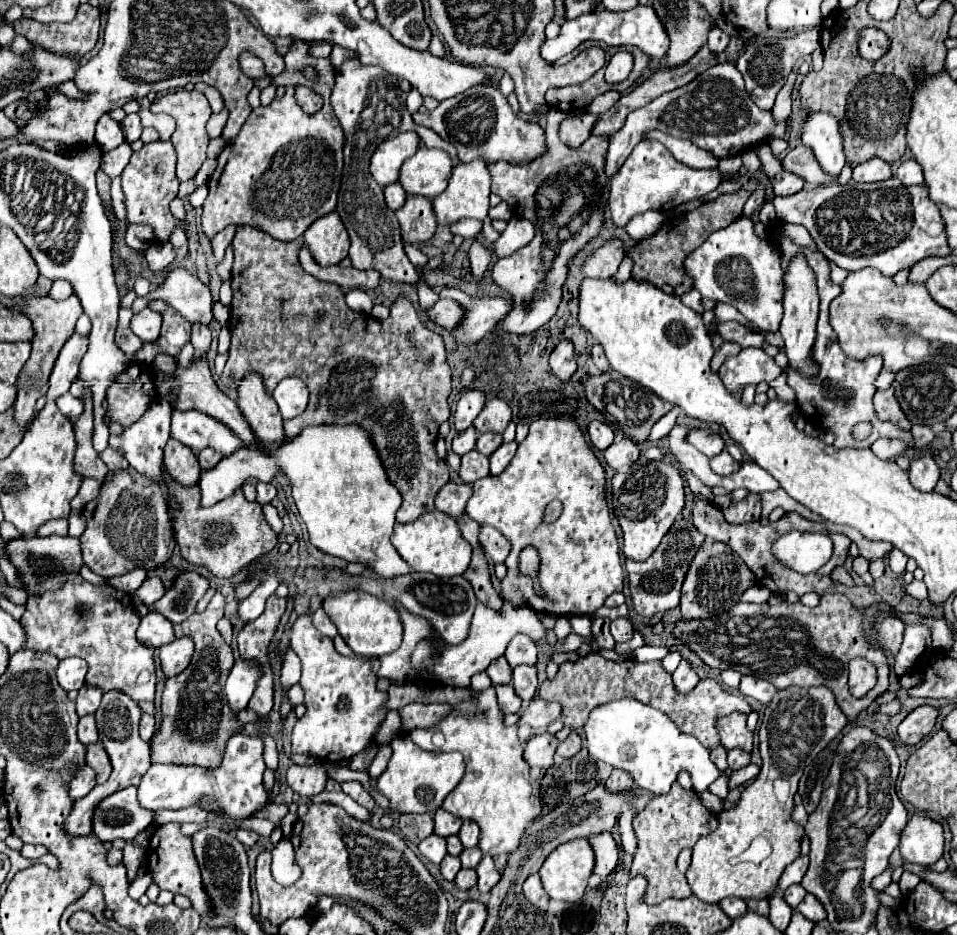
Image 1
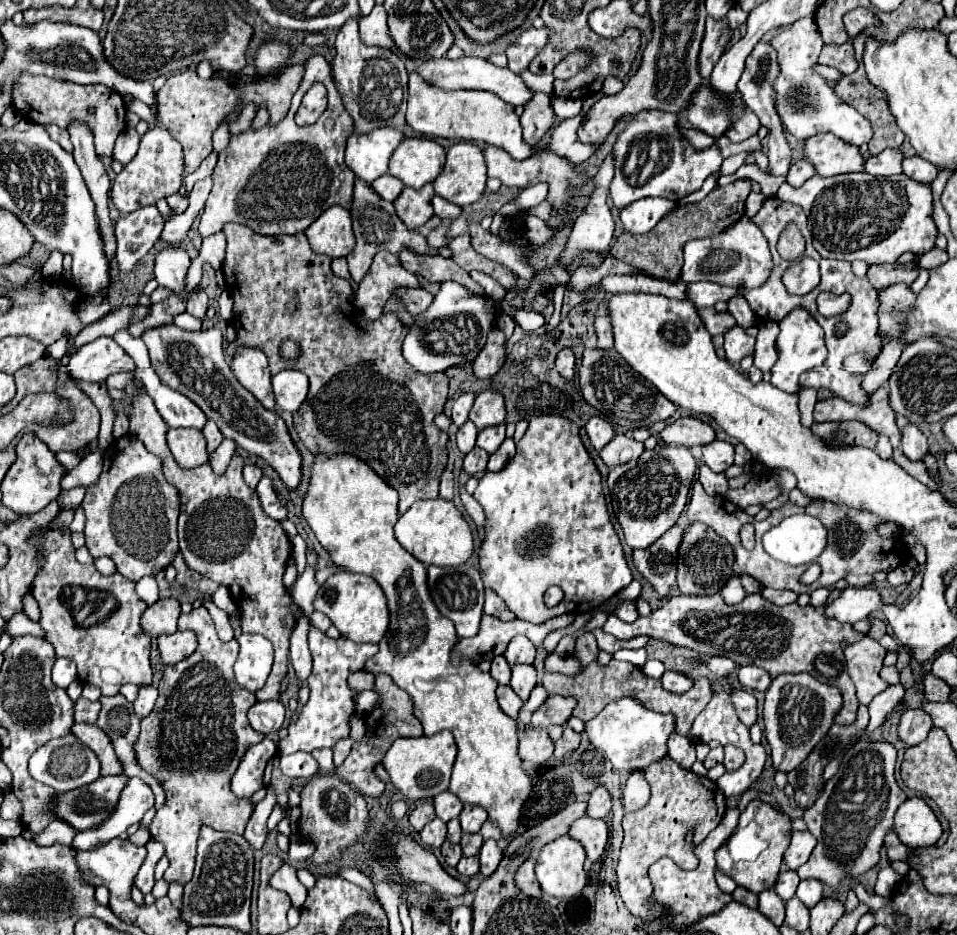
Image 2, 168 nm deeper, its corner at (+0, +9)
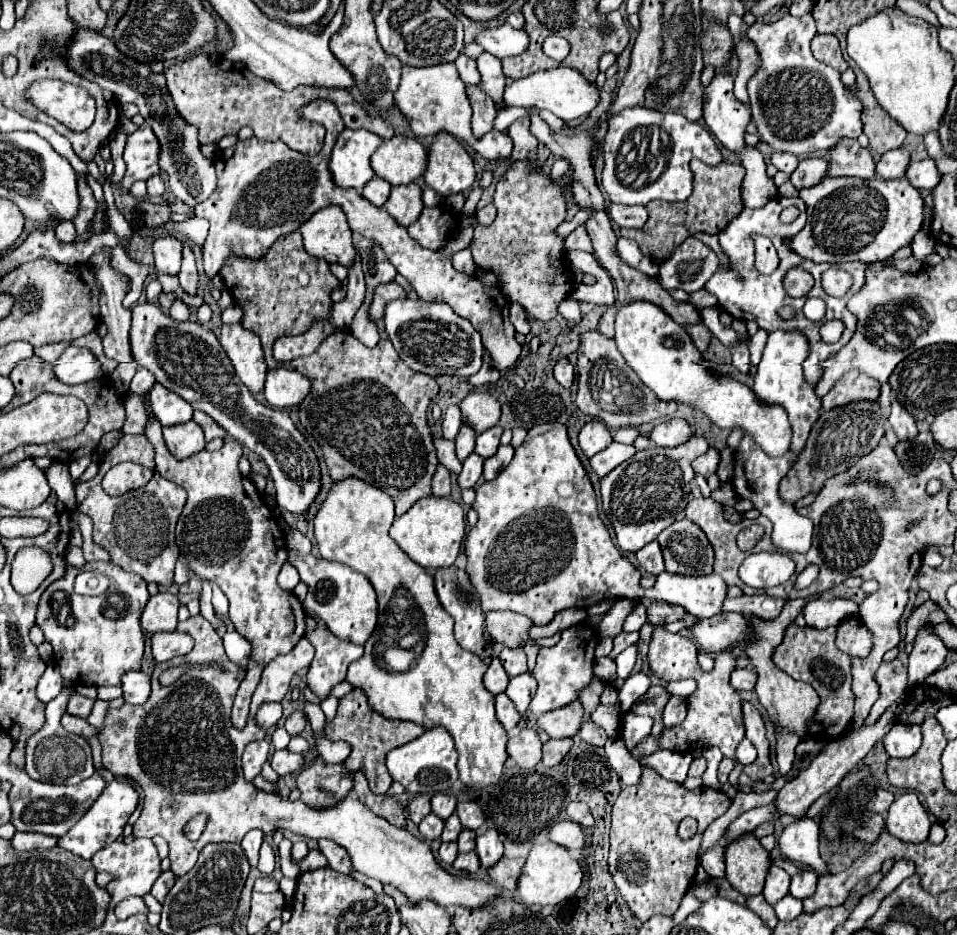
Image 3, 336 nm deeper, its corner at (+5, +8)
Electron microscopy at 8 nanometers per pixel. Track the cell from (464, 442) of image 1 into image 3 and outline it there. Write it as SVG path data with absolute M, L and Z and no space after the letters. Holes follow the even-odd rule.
M467 424L461 426L461 430L459 430L457 438L455 438L455 446L457 446L457 458L461 462L473 452L473 448L475 448L475 432Z

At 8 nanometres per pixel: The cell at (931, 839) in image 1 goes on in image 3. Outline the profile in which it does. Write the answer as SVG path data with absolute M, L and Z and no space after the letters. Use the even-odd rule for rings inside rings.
M915 792L895 798L887 814L887 832L903 842L923 842L929 836L929 816Z

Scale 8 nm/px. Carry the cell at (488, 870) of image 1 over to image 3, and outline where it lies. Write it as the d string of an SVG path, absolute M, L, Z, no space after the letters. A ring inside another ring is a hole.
M487 828L483 834L477 836L477 854L481 860L481 868L493 866L503 856L503 842L499 840L497 830Z

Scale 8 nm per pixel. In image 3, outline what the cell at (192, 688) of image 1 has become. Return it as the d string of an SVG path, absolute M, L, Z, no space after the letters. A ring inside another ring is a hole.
M199 614L191 616L185 622L177 624L179 632L193 636L195 646L189 654L173 658L169 662L157 664L151 674L151 696L141 706L123 704L119 710L109 710L105 726L99 732L103 746L103 766L113 774L131 776L141 784L145 792L143 810L133 824L133 836L153 838L155 834L163 836L169 842L171 870L177 876L187 874L203 846L221 844L221 842L241 842L243 836L257 828L265 836L275 830L289 830L293 834L305 836L309 840L329 838L343 846L357 872L363 872L371 878L377 878L383 884L397 886L411 902L433 900L439 906L465 906L465 908L483 908L493 900L501 898L501 888L473 878L461 878L445 872L427 842L415 838L409 830L399 830L389 826L389 822L367 810L365 804L349 792L337 806L313 808L301 800L291 802L279 798L273 792L261 792L251 782L245 782L241 768L241 754L247 742L263 740L265 730L257 724L255 714L265 702L281 702L289 690L289 682L295 672L307 668L313 660L313 646L303 638L287 656L277 656L265 668L257 692L253 694L253 706L249 722L243 730L235 730L231 724L231 706L235 692L245 678L233 662L229 662L221 636L215 628ZM189 662L193 668L177 680L173 686L159 686L159 674L171 666ZM203 662L219 662L225 670L217 668L195 668ZM197 812L209 816L207 828L197 842L191 842L183 834L183 826Z

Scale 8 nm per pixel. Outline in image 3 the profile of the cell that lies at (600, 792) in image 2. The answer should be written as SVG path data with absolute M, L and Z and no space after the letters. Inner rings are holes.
M571 802L567 806L567 818L573 820L573 822L577 822L581 828L591 828L595 824L595 820L593 820L587 804L583 804L583 802Z

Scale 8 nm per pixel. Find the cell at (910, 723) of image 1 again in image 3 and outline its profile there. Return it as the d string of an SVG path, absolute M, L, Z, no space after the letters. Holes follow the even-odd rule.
M893 724L883 736L883 746L891 758L909 758L921 746L921 728L915 724Z

